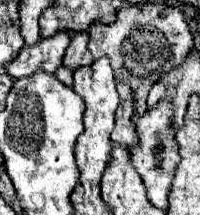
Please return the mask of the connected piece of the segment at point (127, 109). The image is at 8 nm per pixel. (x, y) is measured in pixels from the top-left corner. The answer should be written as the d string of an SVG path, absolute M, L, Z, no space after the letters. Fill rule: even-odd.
M117 83L117 91L121 95L121 103L117 107L117 119L115 119L115 129L111 133L111 139L121 143L123 147L129 147L129 143L137 141L135 127L131 123L133 115L133 91L125 83Z

